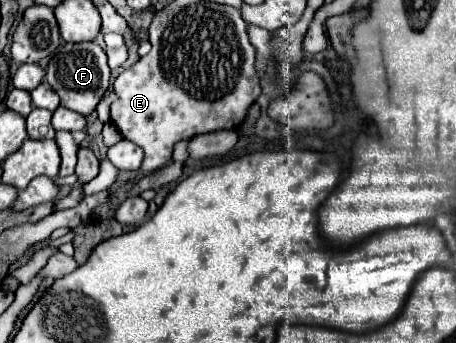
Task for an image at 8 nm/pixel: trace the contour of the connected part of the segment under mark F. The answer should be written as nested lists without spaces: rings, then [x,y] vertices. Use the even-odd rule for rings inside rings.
[[[67,42],[51,58],[45,80],[59,94],[61,106],[75,110],[83,116],[89,116],[101,102],[103,94],[107,92],[109,76],[111,76],[111,70],[107,66],[107,56],[101,50],[101,46],[97,46],[95,42],[77,42],[77,44]]]

